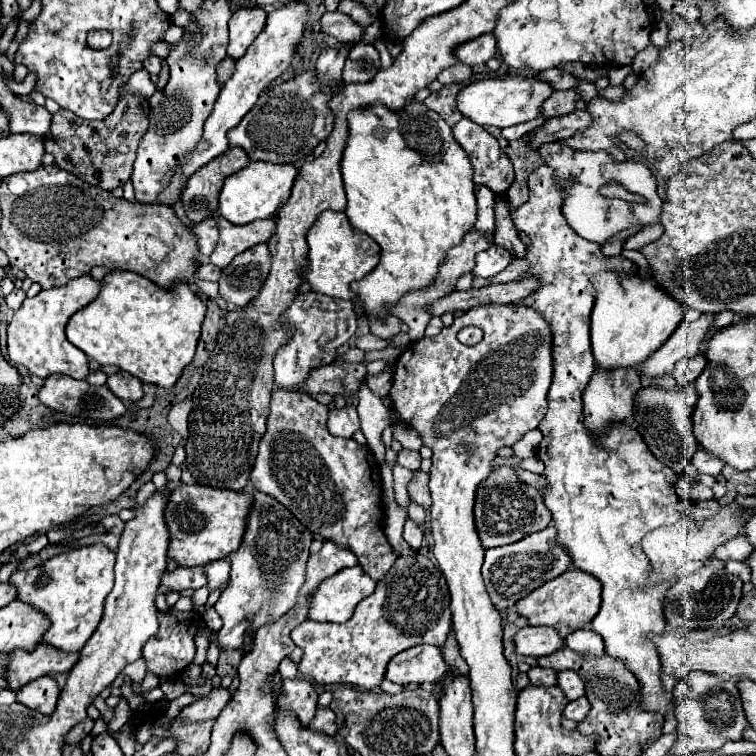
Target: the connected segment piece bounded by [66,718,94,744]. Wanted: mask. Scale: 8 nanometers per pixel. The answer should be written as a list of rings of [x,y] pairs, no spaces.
[[[86,718],[86,722],[78,724],[78,728],[76,728],[72,734],[66,736],[66,742],[70,742],[70,744],[80,744],[80,742],[88,736],[88,732],[92,730],[92,726],[94,726],[94,720]]]

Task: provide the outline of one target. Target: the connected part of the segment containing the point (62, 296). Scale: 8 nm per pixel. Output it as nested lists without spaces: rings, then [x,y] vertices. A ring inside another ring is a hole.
[[[88,274],[74,278],[66,286],[42,290],[34,298],[26,298],[22,308],[14,314],[12,322],[8,324],[8,358],[12,364],[22,364],[32,376],[48,378],[52,374],[66,374],[76,380],[86,380],[88,376],[88,356],[72,346],[64,334],[66,322],[70,316],[84,308],[88,302],[98,296],[98,282],[92,280]]]

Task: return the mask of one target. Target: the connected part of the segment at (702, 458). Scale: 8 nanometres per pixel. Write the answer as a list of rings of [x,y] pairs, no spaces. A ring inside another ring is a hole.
[[[698,450],[698,454],[694,456],[694,468],[698,468],[702,474],[720,474],[720,470],[724,468],[724,462],[718,460],[718,456],[706,452],[706,450]]]

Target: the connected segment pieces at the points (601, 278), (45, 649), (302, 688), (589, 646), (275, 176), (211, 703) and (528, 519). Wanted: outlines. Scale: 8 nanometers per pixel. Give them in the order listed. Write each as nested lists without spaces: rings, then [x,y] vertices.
[[[596,274],[592,278],[598,294],[592,310],[592,350],[596,366],[602,370],[616,370],[620,366],[636,368],[646,362],[680,326],[684,308],[666,298],[654,286],[654,280],[642,280],[638,274]]]
[[[40,642],[40,646],[36,644],[32,652],[20,648],[8,654],[6,684],[10,690],[16,692],[40,676],[54,672],[68,672],[76,662],[78,654],[66,654],[58,648],[46,646],[44,642]]]
[[[284,680],[282,692],[278,696],[276,706],[282,708],[282,712],[294,712],[302,724],[302,728],[308,728],[310,720],[316,714],[316,700],[318,694],[306,680]]]
[[[590,628],[576,630],[566,636],[566,646],[574,652],[582,654],[604,654],[604,640],[600,634],[592,632]]]
[[[250,162],[240,172],[226,178],[220,192],[220,214],[232,224],[248,224],[262,218],[274,218],[290,196],[298,170],[292,164]]]
[[[220,688],[220,690],[212,690],[210,696],[186,706],[180,710],[180,718],[188,720],[188,722],[208,722],[218,718],[218,714],[222,712],[222,708],[226,706],[226,702],[230,700],[228,690]]]
[[[500,466],[490,472],[490,476],[476,490],[476,530],[484,548],[506,546],[522,540],[526,534],[540,532],[552,520],[550,510],[544,506],[540,492],[524,492],[520,476],[510,466]]]

